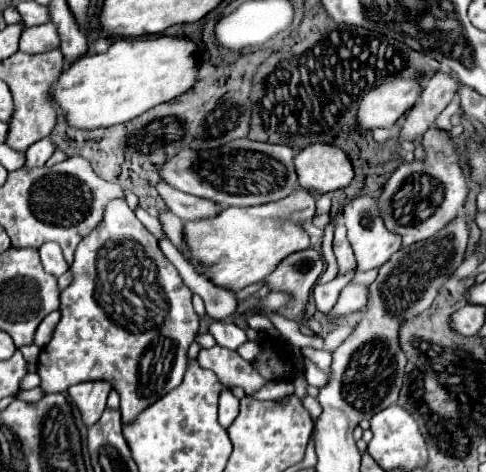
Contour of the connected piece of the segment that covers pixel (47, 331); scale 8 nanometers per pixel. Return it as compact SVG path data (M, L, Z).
M51 312L51 314L39 324L37 334L35 334L35 344L37 344L39 348L45 348L45 344L49 344L57 322L59 322L59 312Z

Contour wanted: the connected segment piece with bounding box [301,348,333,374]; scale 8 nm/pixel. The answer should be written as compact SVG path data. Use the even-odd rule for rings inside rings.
M303 348L301 352L303 352L305 358L313 360L313 364L317 364L323 372L329 374L329 368L331 368L331 362L333 362L331 352L325 352L325 350L313 350L313 348Z

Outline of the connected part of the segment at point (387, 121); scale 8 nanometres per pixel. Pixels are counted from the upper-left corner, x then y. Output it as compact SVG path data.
M393 80L369 90L359 100L357 130L371 130L375 126L391 128L417 102L419 94L421 86L415 80Z

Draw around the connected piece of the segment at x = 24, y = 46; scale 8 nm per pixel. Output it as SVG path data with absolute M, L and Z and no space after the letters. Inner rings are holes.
M51 22L33 26L33 28L25 28L21 32L21 40L19 40L21 52L37 54L37 52L49 52L53 48L59 48L59 36Z

